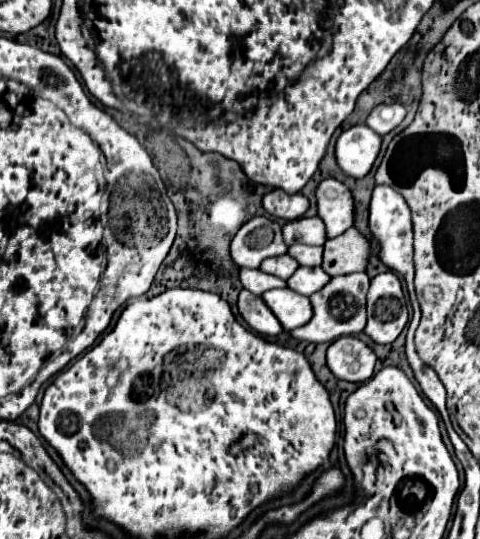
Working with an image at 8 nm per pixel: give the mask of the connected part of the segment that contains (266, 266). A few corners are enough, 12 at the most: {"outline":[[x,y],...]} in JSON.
{"outline":[[288,253],[266,259],[264,273],[288,279],[300,265]]}

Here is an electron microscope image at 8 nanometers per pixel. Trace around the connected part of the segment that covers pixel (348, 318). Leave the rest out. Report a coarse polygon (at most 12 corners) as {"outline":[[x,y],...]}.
{"outline":[[366,273],[334,277],[290,335],[336,341],[366,327]]}

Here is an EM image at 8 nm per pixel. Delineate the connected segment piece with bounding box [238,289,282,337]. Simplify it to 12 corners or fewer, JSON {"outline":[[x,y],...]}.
{"outline":[[242,291],[238,311],[260,335],[278,335],[282,325],[262,297]]}

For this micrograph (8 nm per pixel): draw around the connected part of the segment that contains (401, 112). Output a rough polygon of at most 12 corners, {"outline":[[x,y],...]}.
{"outline":[[400,103],[378,105],[366,125],[378,135],[396,129],[406,117]]}

